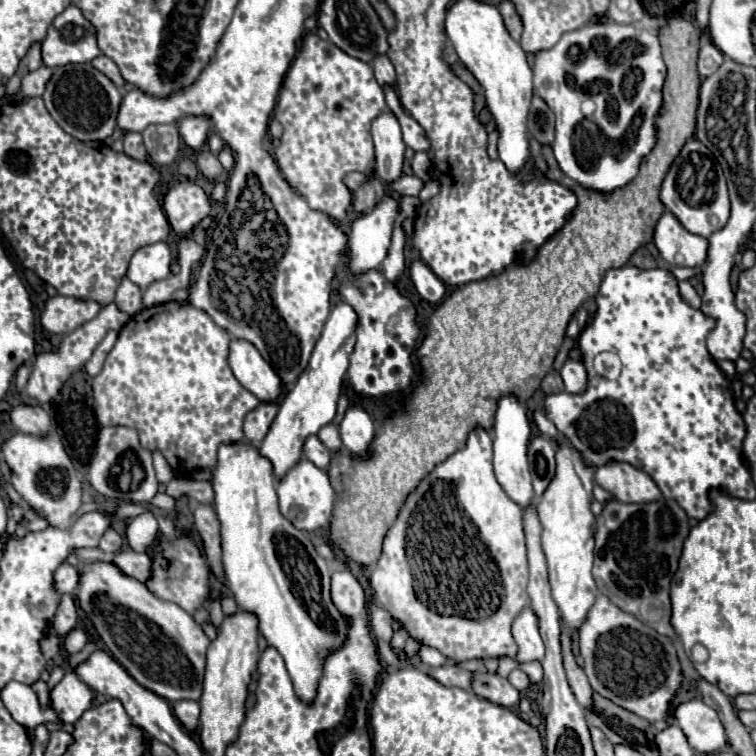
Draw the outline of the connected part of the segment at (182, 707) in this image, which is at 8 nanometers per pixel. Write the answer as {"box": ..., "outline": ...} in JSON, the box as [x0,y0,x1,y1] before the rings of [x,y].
{"box":[175,700,199,732],"outline":[[[179,700],[175,704],[175,716],[181,722],[183,730],[195,732],[199,726],[199,704],[195,700]]]}

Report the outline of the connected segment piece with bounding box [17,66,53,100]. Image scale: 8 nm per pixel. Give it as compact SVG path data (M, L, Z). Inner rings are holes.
M41 66L39 70L23 76L23 84L21 84L21 94L17 96L17 100L23 100L23 98L33 98L33 96L41 96L43 90L45 90L45 84L49 82L53 74L53 68L49 66Z

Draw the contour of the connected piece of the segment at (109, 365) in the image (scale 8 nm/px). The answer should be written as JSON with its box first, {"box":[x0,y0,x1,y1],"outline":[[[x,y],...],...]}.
{"box":[93,300,259,474],"outline":[[[171,300],[143,308],[119,330],[119,338],[107,354],[101,374],[93,378],[95,414],[99,424],[135,428],[139,432],[141,446],[151,452],[159,450],[175,474],[191,474],[201,468],[215,470],[217,448],[227,442],[243,440],[243,418],[259,404],[259,400],[237,382],[229,368],[229,342],[231,336],[227,330],[217,326],[207,312],[191,306],[189,302]]]}

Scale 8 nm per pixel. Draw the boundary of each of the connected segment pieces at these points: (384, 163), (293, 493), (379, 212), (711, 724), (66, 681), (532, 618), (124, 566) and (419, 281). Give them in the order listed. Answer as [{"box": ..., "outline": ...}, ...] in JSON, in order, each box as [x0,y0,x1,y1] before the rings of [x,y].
[{"box":[371,112,407,184],"outline":[[[385,112],[379,118],[375,118],[371,134],[377,156],[375,172],[381,178],[381,182],[391,184],[403,176],[403,154],[407,148],[401,138],[401,128],[395,114]]]},{"box":[277,458,335,532],"outline":[[[301,458],[285,478],[279,480],[277,484],[277,496],[279,496],[279,506],[281,514],[299,530],[313,532],[317,528],[323,528],[329,524],[331,512],[333,512],[333,502],[335,502],[335,490],[329,482],[329,476],[325,470],[317,468],[313,462],[307,458]]]},{"box":[349,196,397,276],"outline":[[[385,196],[371,212],[361,214],[349,236],[349,274],[359,276],[371,268],[381,268],[389,246],[393,220],[397,216],[397,202]]]},{"box":[673,700,727,754],"outline":[[[689,700],[673,710],[677,726],[687,734],[689,746],[699,754],[715,754],[727,748],[725,728],[713,708],[703,700]]]},{"box":[51,668,93,724],"outline":[[[69,668],[63,680],[51,690],[51,708],[57,712],[61,722],[75,724],[81,714],[91,706],[93,692],[83,684]]]},{"box":[513,606,545,664],"outline":[[[527,606],[513,622],[513,638],[517,642],[517,662],[525,664],[525,662],[535,662],[535,660],[543,660],[545,654],[545,646],[543,640],[539,636],[539,628],[537,628],[537,616],[535,612]]]},{"box":[113,550,151,582],"outline":[[[125,550],[125,552],[119,552],[113,562],[127,574],[127,576],[133,576],[137,578],[139,582],[145,582],[149,576],[151,576],[151,558],[149,554],[145,552],[131,552],[131,550]]]},{"box":[411,260,445,304],"outline":[[[421,260],[411,264],[411,280],[419,292],[419,296],[431,304],[441,302],[443,294],[445,294],[445,284],[431,272],[431,268],[427,264],[423,264]]]}]

